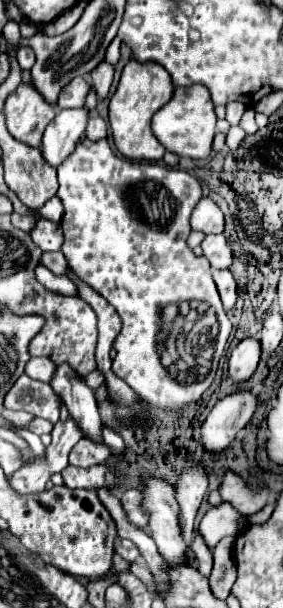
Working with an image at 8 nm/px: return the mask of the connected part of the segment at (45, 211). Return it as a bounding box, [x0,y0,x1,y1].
[38,197,64,221]

